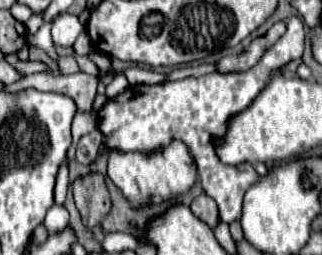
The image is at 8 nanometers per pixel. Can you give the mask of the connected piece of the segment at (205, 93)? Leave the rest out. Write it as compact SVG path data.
M293 16L287 22L287 32L247 72L239 74L211 72L199 78L185 78L155 86L129 86L123 94L119 94L115 100L109 100L99 110L99 130L103 132L103 140L107 142L109 148L117 148L123 152L131 150L151 152L155 148L167 146L167 142L175 138L183 140L189 146L193 158L197 160L205 194L217 202L219 220L231 224L241 218L243 196L247 188L257 182L259 176L251 164L239 164L239 166L223 164L215 154L211 136L223 136L227 118L245 110L283 64L301 58L303 44L305 44L303 22Z

